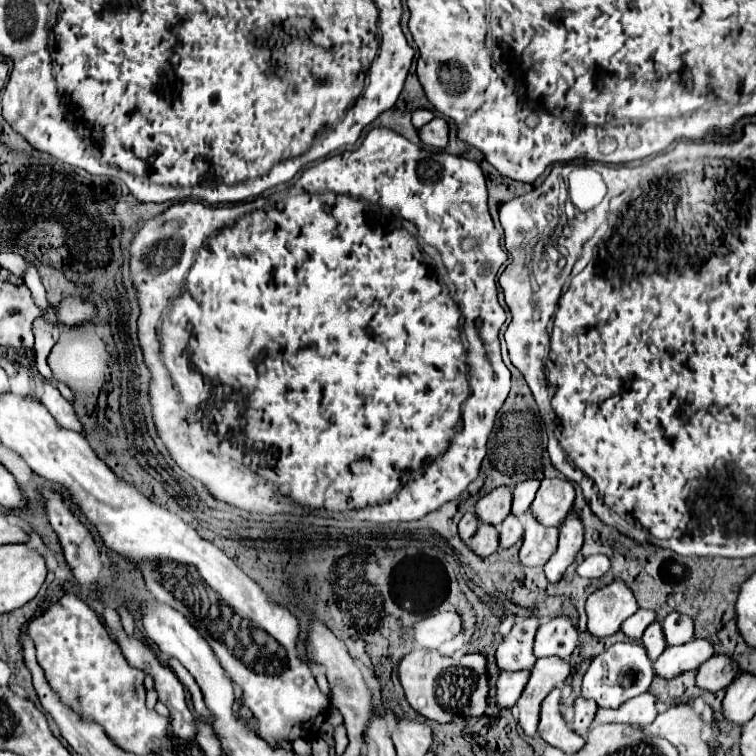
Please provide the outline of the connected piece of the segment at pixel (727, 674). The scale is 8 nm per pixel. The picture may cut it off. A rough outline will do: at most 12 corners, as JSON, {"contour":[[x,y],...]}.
{"contour":[[713,655],[697,671],[695,685],[721,691],[737,675],[725,655]]}

